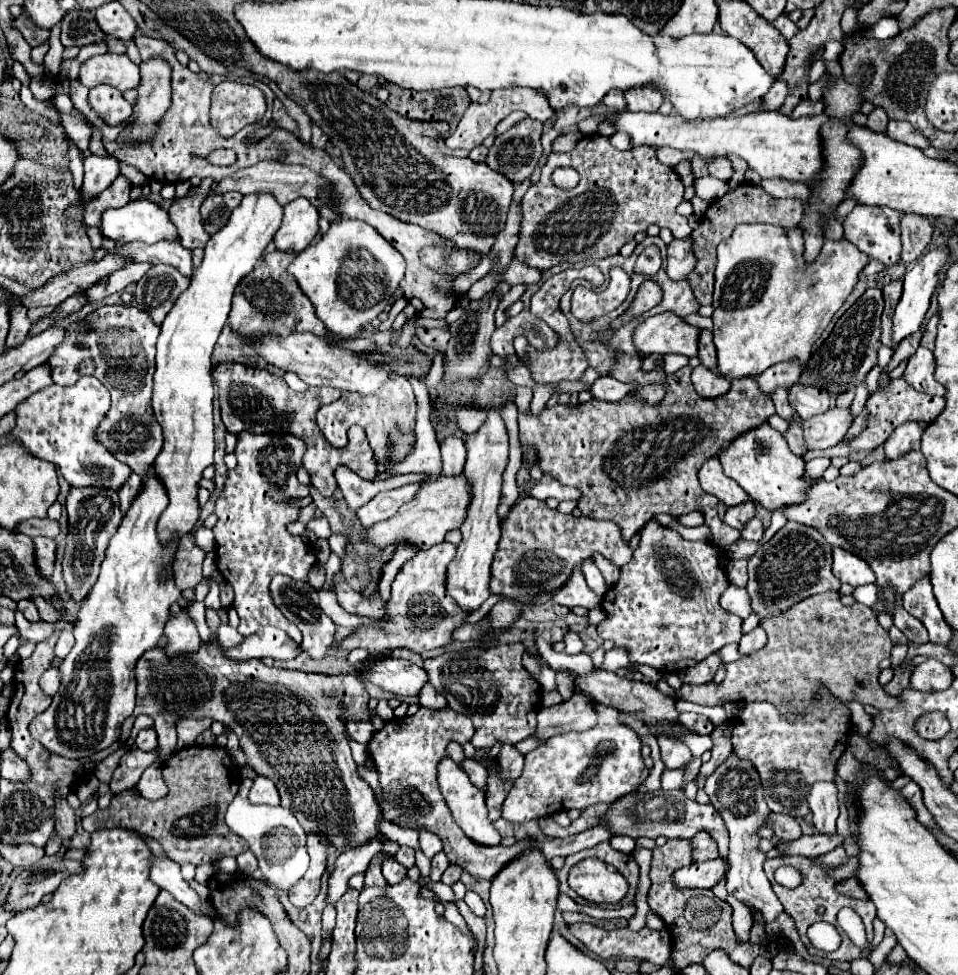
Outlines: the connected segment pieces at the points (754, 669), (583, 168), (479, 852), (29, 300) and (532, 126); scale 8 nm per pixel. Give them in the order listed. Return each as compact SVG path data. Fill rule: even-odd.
M826 591L796 603L774 619L764 619L762 627L768 633L766 647L750 657L728 663L728 673L722 683L682 685L676 693L698 705L770 701L778 711L802 715L806 703L818 697L822 685L840 703L858 701L876 709L892 709L898 705L898 697L886 695L878 683L878 663L890 657L892 641L870 607L860 603L846 607L840 601L840 593Z
M586 135L578 141L578 145L568 153L550 153L546 165L542 167L540 181L534 183L524 199L524 219L522 219L522 231L520 241L516 245L516 259L520 263L526 263L538 271L548 271L550 267L568 261L584 261L584 259L604 259L610 255L616 255L622 245L634 239L638 231L646 231L650 225L668 227L674 235L674 239L686 239L690 235L688 219L680 217L676 213L676 207L682 203L684 185L678 177L678 173L672 167L666 167L658 161L656 149L652 147L636 147L630 151L618 151L610 145L610 139L604 135ZM554 167L572 167L580 173L580 181L574 189L560 189L552 181Z
M420 707L416 715L412 717L402 717L402 719L392 719L384 725L384 729L380 729L378 733L374 733L374 737L368 743L368 753L372 757L372 761L378 767L378 777L380 777L380 785L396 785L400 799L398 799L398 807L406 817L414 819L414 825L424 827L426 831L436 833L442 843L444 843L444 853L448 857L448 861L452 865L462 867L464 871L468 871L472 877L480 877L480 879L488 879L492 881L494 875L498 875L498 871L502 871L512 859L516 859L520 853L530 851L530 849L538 849L544 853L546 861L550 861L552 857L568 857L574 855L582 849L590 849L596 847L602 841L610 839L610 833L606 831L604 825L596 825L590 827L578 835L566 837L566 839L550 839L550 841L532 841L532 839L524 839L524 841L516 841L510 847L482 847L476 845L474 841L470 841L460 827L456 825L456 821L452 819L450 809L444 803L444 797L438 789L438 763L442 759L448 757L448 743L456 741L462 747L472 739L474 735L474 725L466 715L460 715L456 711L452 711L450 707L442 709L442 711L432 711L426 707Z
M104 255L100 261L60 273L54 279L48 279L46 285L42 285L40 289L20 295L22 305L26 305L26 309L46 307L46 305L56 307L64 299L68 299L76 293L84 293L86 289L96 285L100 279L112 275L114 271L118 271L130 263L134 263L134 261L128 257L122 257L122 255Z
M528 117L518 121L508 133L496 137L486 163L494 171L506 175L512 183L522 183L532 175L542 155L540 133L540 121L532 121Z

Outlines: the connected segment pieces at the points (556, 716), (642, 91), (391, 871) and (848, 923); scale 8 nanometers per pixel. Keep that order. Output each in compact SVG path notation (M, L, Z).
M574 693L568 701L552 707L542 707L538 711L538 725L534 735L542 743L546 743L554 735L586 731L594 727L594 723L596 723L594 701L582 693Z
M634 87L634 91L626 91L624 95L630 111L646 111L646 113L658 111L664 99L656 87Z
M390 857L382 863L382 875L386 877L386 881L390 885L394 885L394 883L400 883L406 877L406 869L394 857Z
M842 908L837 915L837 923L846 934L858 934L858 946L865 948L869 943L861 918L850 908Z

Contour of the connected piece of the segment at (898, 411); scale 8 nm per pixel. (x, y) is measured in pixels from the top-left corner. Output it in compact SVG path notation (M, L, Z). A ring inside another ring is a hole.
M902 377L892 379L886 389L876 391L876 393L868 399L866 407L868 407L868 411L870 411L870 419L868 419L868 427L866 427L864 433L860 435L860 439L854 439L850 445L838 443L838 445L832 447L832 449L808 451L806 455L802 456L802 459L808 462L813 457L824 457L824 455L832 459L834 457L842 457L842 455L850 455L852 451L876 449L876 447L880 447L880 445L888 439L888 435L890 435L900 423L906 423L906 421L928 421L928 423L930 423L930 421L934 421L934 419L938 417L938 415L934 415L934 413L938 413L938 411L936 411L936 409L938 409L938 407L936 407L936 399L930 397L930 395L926 395L926 393L918 393L916 389L912 389L910 385L906 385L906 383L902 381Z

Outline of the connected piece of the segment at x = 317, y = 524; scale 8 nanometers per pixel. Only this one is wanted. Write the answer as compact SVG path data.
M312 519L307 524L307 529L313 531L318 539L328 539L332 535L327 519Z

